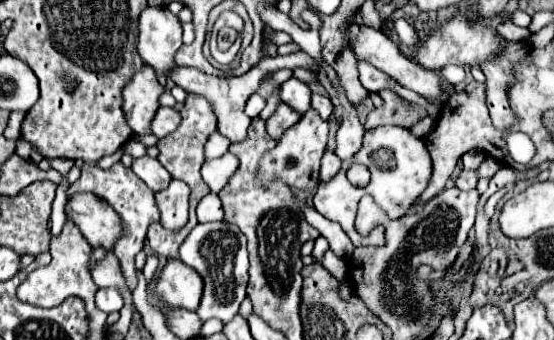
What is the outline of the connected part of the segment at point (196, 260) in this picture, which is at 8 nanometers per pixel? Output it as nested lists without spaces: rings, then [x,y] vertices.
[[[225,221],[207,223],[207,225],[199,223],[183,241],[179,253],[181,253],[181,261],[193,267],[205,283],[201,307],[197,309],[197,315],[201,317],[201,321],[207,321],[213,317],[223,323],[231,321],[231,317],[235,317],[241,301],[247,295],[245,293],[247,281],[249,281],[247,237],[235,225]]]

